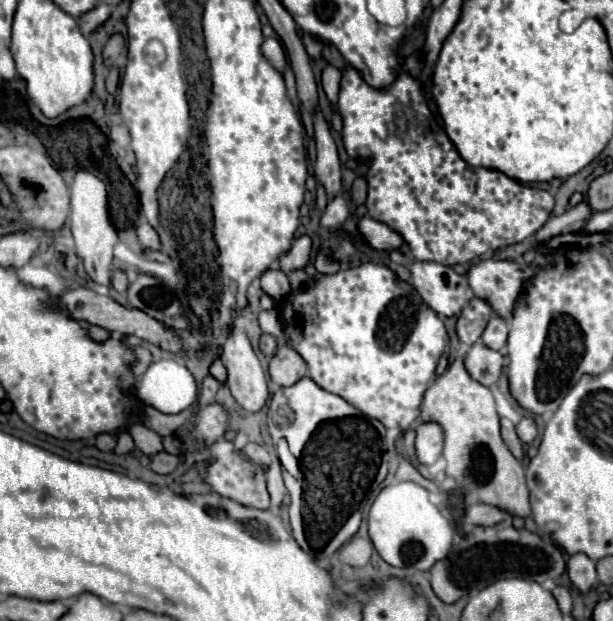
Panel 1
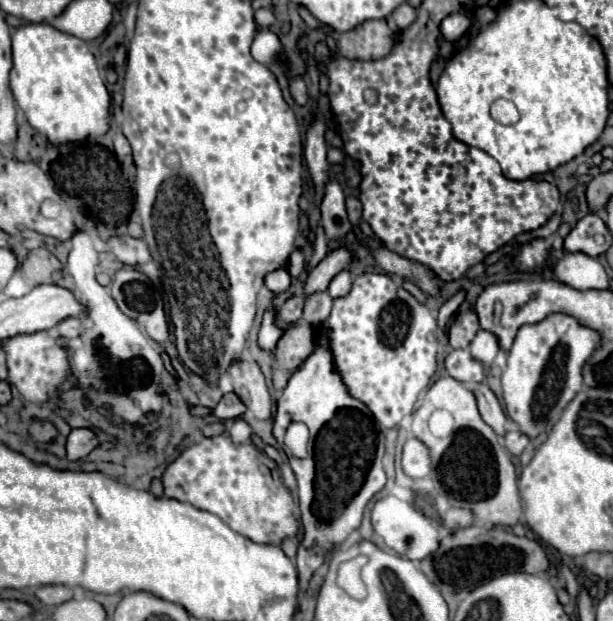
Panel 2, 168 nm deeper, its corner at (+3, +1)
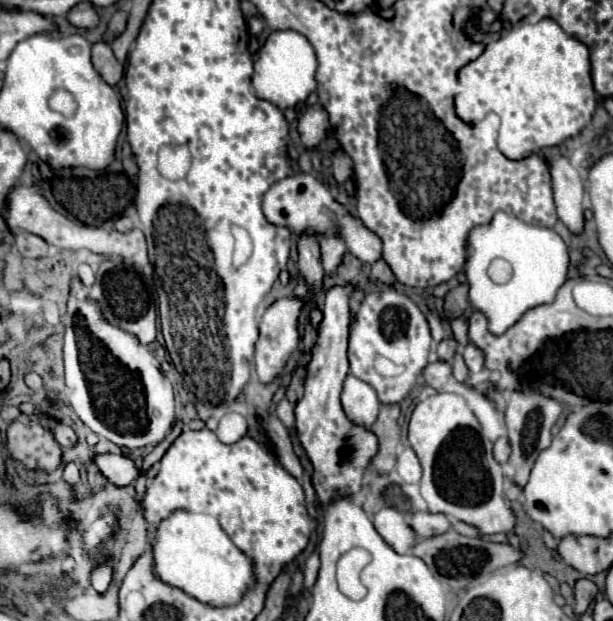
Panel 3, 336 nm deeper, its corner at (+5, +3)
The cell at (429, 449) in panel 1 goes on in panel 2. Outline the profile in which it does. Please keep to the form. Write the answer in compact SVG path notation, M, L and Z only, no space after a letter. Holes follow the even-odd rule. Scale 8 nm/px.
M408 439L404 445L404 453L402 453L402 469L408 477L418 479L418 477L426 477L430 473L430 457L428 457L428 449L418 441L418 439Z

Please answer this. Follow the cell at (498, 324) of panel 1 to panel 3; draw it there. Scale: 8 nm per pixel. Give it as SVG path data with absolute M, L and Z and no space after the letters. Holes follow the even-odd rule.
M472 341L466 343L462 355L464 355L464 361L466 361L470 373L478 373L484 367L484 353Z

